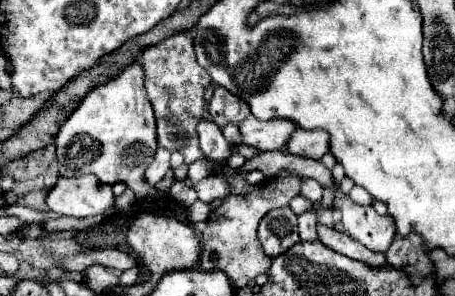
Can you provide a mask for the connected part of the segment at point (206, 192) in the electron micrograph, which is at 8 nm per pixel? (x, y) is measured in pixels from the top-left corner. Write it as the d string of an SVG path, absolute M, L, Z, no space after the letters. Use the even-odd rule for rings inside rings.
M207 177L207 179L201 179L199 183L185 181L185 185L193 187L197 191L199 199L205 203L213 203L215 199L229 195L229 185L227 185L227 181L223 181L223 177Z

